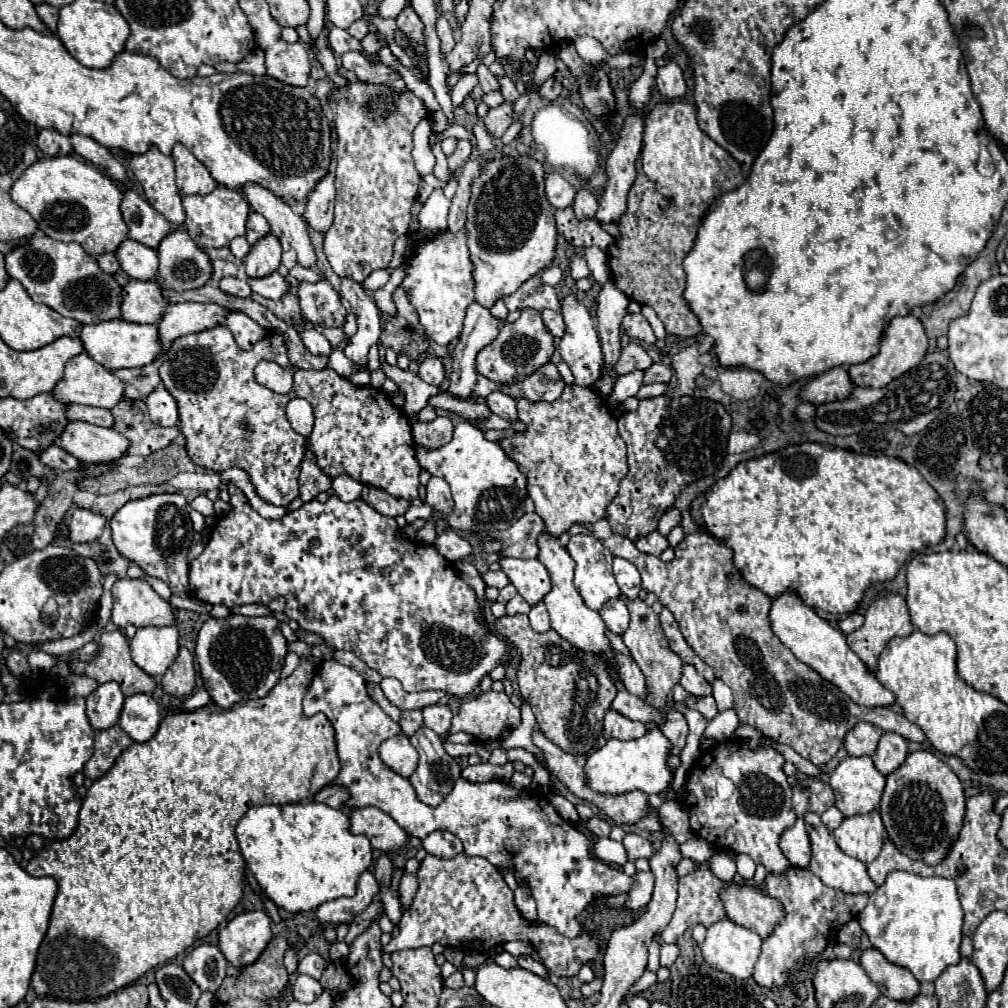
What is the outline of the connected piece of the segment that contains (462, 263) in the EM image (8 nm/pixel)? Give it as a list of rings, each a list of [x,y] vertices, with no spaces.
[[[463,227],[459,233],[451,233],[447,229],[419,243],[411,257],[405,261],[405,279],[401,287],[407,289],[425,335],[439,345],[449,345],[455,341],[463,329],[465,309],[475,299],[473,265],[467,249],[467,229]]]

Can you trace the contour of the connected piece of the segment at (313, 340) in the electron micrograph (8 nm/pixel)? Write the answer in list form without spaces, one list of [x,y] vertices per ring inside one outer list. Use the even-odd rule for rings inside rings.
[[[303,329],[299,333],[299,337],[301,337],[301,341],[303,341],[303,345],[307,347],[309,353],[313,353],[313,355],[329,355],[331,353],[329,341],[319,331],[315,331],[315,329]]]

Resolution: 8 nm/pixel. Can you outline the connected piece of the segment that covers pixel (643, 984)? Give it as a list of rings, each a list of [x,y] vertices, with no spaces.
[[[647,969],[647,971],[641,975],[641,979],[639,979],[631,989],[629,989],[629,993],[627,993],[627,995],[637,995],[639,991],[645,991],[647,987],[651,987],[655,981],[657,981],[655,971],[649,971],[649,969]]]

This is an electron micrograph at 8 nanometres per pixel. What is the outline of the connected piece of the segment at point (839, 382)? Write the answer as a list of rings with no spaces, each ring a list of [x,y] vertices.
[[[843,367],[829,369],[827,373],[821,373],[819,377],[813,377],[805,383],[799,397],[801,401],[823,405],[829,401],[847,399],[853,391],[853,383],[849,381],[849,373]]]

